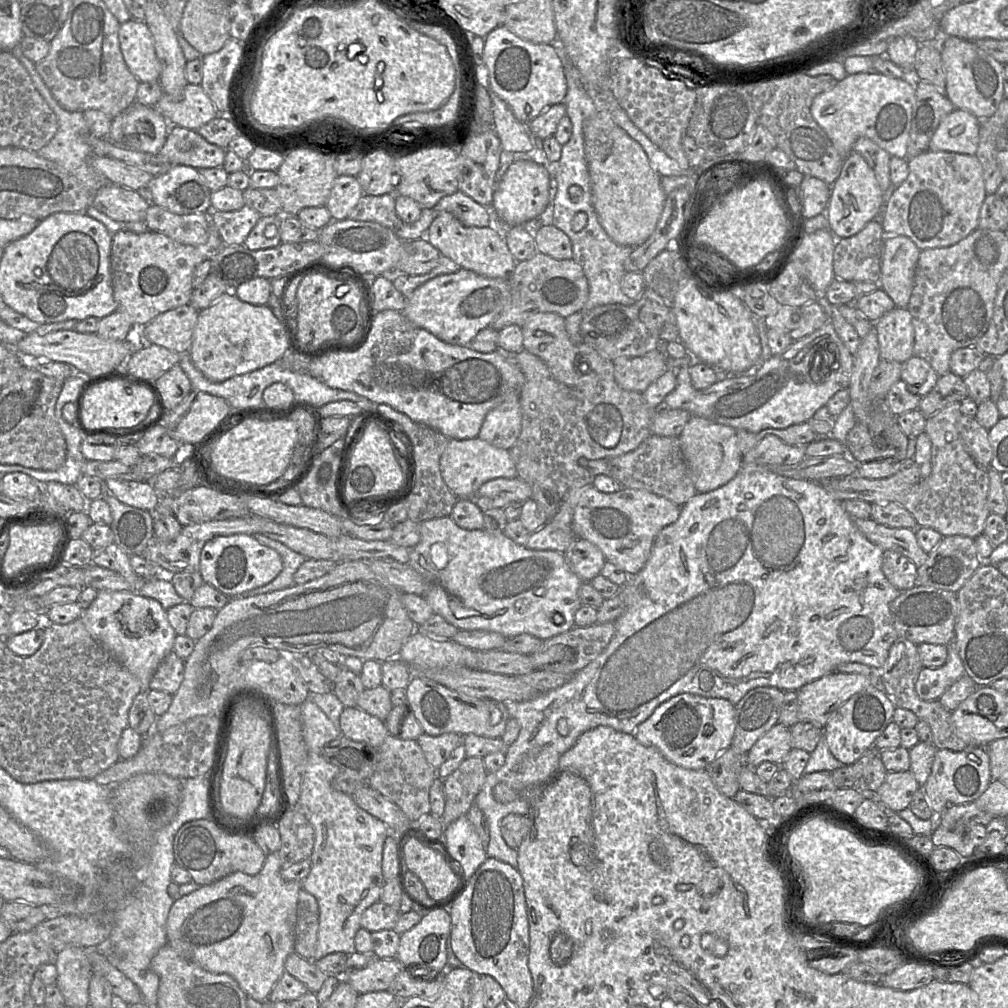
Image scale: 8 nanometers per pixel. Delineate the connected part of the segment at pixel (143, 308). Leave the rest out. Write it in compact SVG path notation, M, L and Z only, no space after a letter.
M125 230L112 234L111 273L117 310L130 318L134 329L139 329L159 314L189 304L193 272L206 258L204 250L180 244L159 232Z

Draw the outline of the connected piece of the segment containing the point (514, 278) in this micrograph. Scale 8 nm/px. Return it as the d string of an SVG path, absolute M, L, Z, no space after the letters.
M541 253L517 262L508 282L508 302L490 324L490 327L497 331L512 324L522 327L527 319L536 313L556 313L565 318L580 312L589 294L588 282L577 262L573 259L556 260Z

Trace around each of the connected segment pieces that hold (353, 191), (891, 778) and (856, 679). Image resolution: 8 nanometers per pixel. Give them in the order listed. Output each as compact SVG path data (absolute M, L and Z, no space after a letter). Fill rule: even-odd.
M337 176L325 207L332 220L347 219L348 213L363 195L362 188L354 176Z
M910 771L887 772L884 782L876 792L877 799L897 813L909 807L918 789L919 784Z
M833 672L814 680L797 690L798 694L798 721L810 722L822 729L828 719L835 713L851 696L871 686L878 685L877 673L862 675L853 673Z

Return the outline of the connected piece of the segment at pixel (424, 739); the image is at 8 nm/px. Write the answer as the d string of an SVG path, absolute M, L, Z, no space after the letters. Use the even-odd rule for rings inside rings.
M423 733L417 739L427 762L436 770L449 758L453 750L462 744L463 736L457 733L445 733L430 736Z

